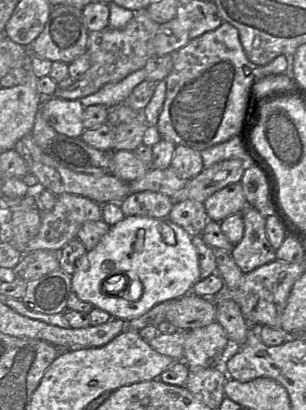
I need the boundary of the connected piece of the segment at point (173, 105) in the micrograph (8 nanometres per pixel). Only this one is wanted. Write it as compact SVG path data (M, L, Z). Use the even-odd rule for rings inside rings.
M228 22L191 40L184 47L171 53L173 69L166 77L166 96L159 115L157 128L163 139L175 145L182 145L197 151L228 141L234 136L246 136L257 96L252 91L253 84L264 79L275 80L286 72L287 59L279 55L266 65L257 65L246 56L239 39L238 30Z

